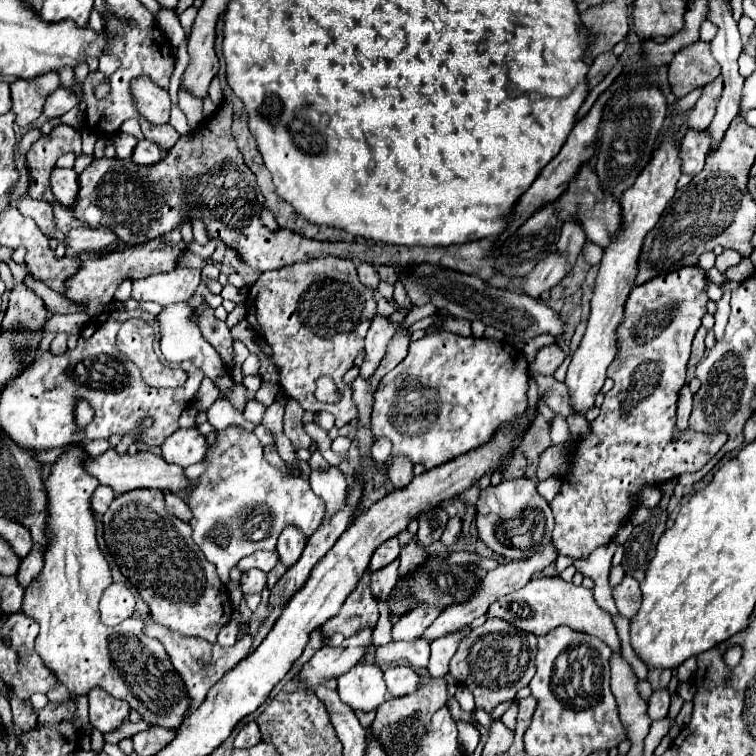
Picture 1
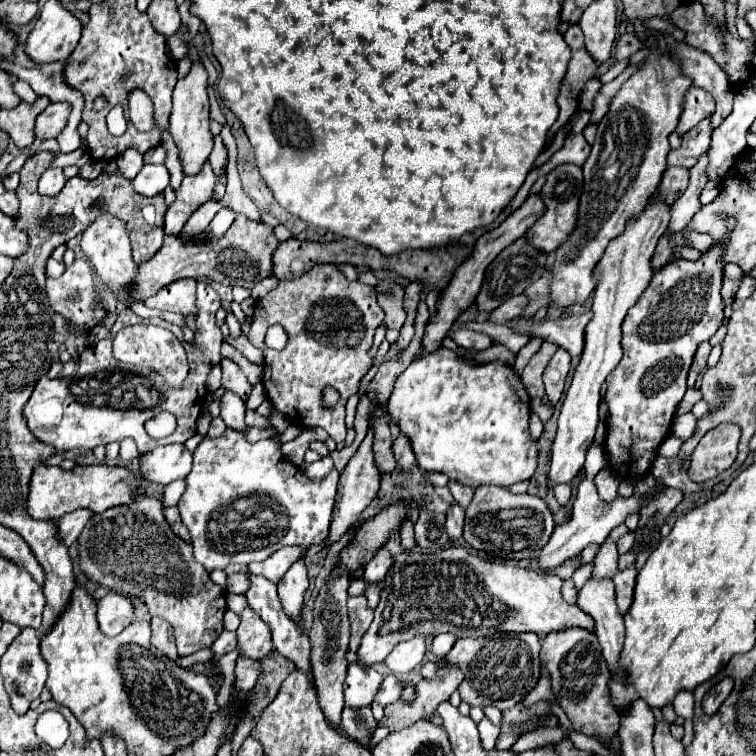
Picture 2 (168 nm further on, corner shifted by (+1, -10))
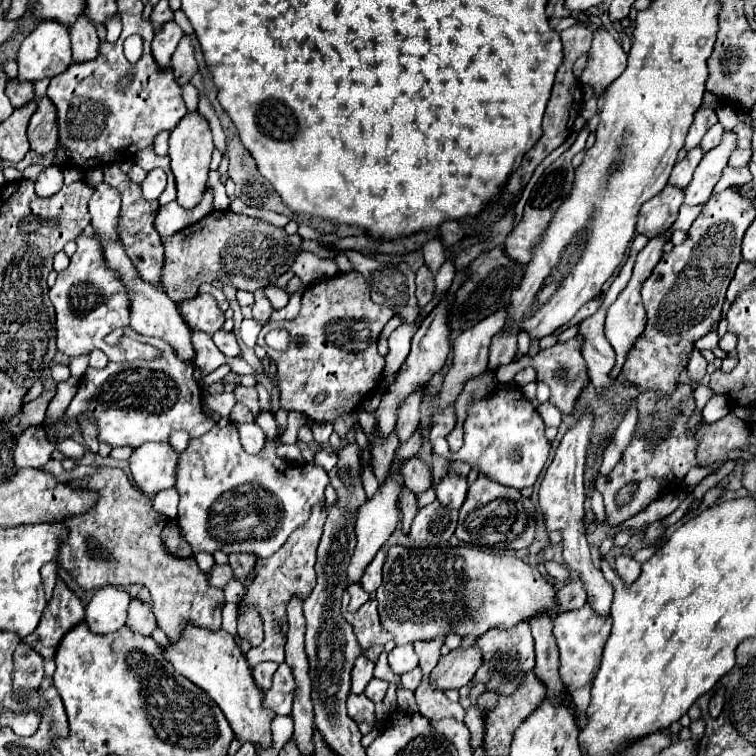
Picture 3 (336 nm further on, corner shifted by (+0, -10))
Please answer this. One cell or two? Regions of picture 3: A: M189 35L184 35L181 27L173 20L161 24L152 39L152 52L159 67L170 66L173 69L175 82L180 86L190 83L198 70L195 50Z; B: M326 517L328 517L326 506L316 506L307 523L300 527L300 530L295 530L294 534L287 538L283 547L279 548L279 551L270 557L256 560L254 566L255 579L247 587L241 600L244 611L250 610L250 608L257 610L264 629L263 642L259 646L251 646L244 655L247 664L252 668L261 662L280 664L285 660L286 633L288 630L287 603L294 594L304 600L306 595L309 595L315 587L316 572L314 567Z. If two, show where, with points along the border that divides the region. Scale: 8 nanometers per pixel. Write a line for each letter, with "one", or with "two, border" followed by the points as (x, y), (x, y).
A: two, border (184, 36), (178, 41), (172, 52), (170, 65)
B: one

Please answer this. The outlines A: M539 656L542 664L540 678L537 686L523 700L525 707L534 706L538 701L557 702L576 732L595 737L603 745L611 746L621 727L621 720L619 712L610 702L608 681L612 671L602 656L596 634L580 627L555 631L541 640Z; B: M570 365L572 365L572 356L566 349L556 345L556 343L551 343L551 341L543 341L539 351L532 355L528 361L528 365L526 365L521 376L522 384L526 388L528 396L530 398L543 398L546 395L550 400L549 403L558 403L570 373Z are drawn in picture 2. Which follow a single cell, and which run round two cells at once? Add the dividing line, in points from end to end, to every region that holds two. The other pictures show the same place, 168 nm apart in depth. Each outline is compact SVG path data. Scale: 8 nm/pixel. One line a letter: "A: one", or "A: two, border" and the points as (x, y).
A: two, border (542, 665), (549, 673), (550, 689), (557, 701)
B: two, border (559, 346), (549, 358), (542, 373), (542, 382), (546, 394)

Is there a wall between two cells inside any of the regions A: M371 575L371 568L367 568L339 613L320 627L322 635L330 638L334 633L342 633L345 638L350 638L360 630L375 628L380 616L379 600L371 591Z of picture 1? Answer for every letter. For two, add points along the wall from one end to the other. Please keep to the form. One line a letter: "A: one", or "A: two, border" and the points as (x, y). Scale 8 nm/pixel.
A: one

